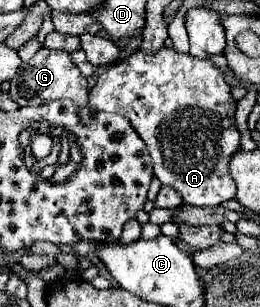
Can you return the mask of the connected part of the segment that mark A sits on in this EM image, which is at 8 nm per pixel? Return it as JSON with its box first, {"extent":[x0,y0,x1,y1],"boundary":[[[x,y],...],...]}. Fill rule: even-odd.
{"extent":[87,47,241,205],"boundary":[[[173,47],[137,51],[97,77],[97,83],[89,89],[87,105],[99,111],[119,113],[131,121],[147,145],[155,177],[163,185],[171,185],[183,197],[185,205],[221,205],[235,197],[235,181],[229,173],[231,155],[239,149],[241,141],[241,133],[235,125],[235,99],[231,97],[231,87],[225,83],[225,75],[209,59],[195,59]]]}

